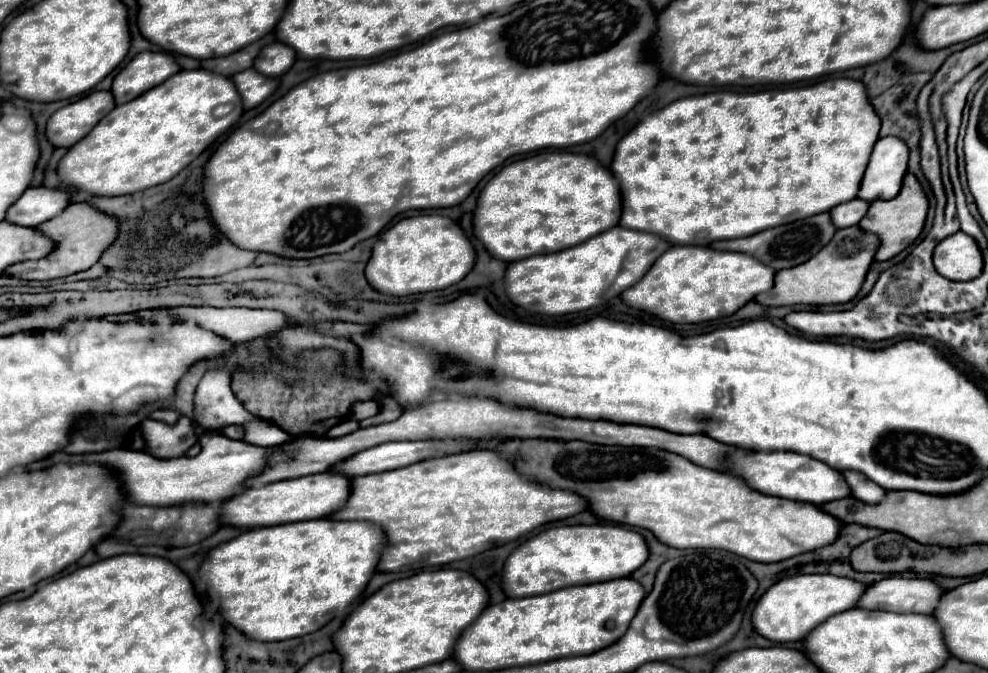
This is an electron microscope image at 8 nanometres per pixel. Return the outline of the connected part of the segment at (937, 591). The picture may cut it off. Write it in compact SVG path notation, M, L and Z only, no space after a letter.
M885 578L867 586L859 608L931 614L945 590L931 578Z

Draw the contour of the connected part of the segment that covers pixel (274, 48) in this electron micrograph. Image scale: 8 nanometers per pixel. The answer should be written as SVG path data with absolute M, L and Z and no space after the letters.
M275 42L261 50L253 68L257 68L257 72L261 72L265 76L279 78L295 64L295 60L297 60L297 52L293 52L293 48L289 48L287 44Z

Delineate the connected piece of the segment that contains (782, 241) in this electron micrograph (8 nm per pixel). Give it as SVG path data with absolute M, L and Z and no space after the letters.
M823 212L823 214L817 214L817 216L805 218L805 220L797 220L797 222L785 224L785 226L763 230L763 232L747 236L747 238L715 242L713 248L729 250L729 252L747 252L747 254L755 256L757 260L761 260L763 264L767 264L771 268L783 270L783 268L793 268L793 266L803 264L805 260L813 258L825 244L829 244L829 240L833 238L835 232L837 232L837 228L831 222L831 214Z

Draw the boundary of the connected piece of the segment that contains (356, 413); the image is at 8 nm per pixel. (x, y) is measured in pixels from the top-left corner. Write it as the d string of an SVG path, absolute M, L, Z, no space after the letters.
M373 400L357 402L357 404L353 404L353 408L351 408L351 418L353 418L353 420L363 420L363 418L375 416L377 412L379 412L379 406L377 406Z

